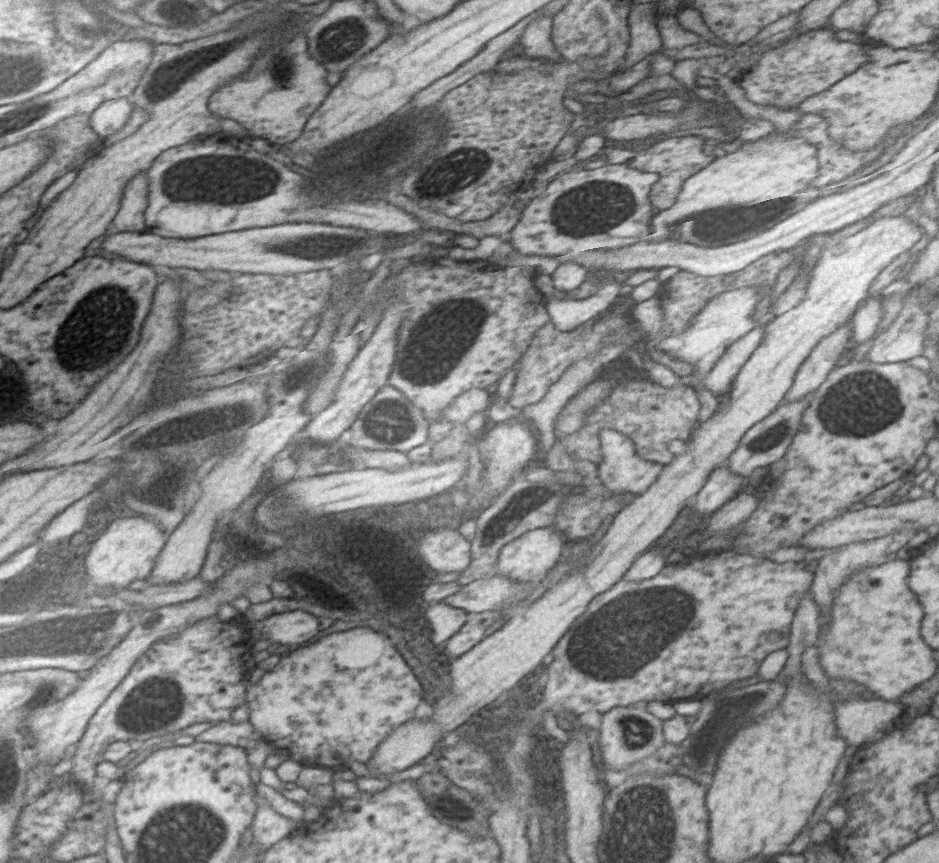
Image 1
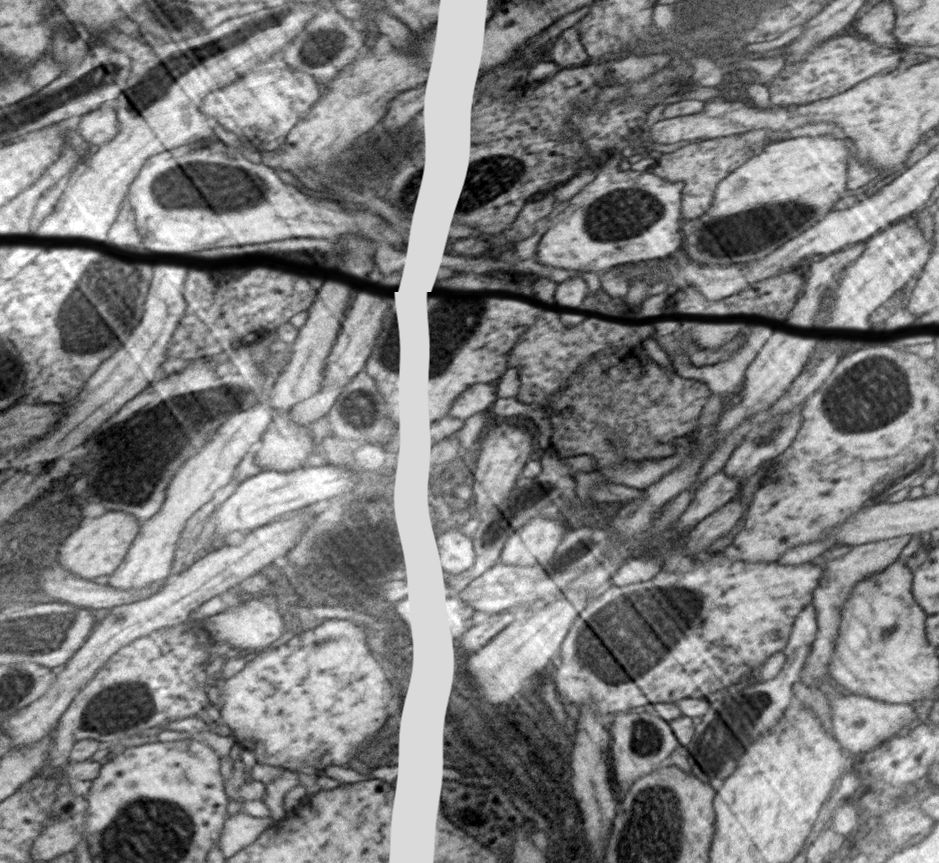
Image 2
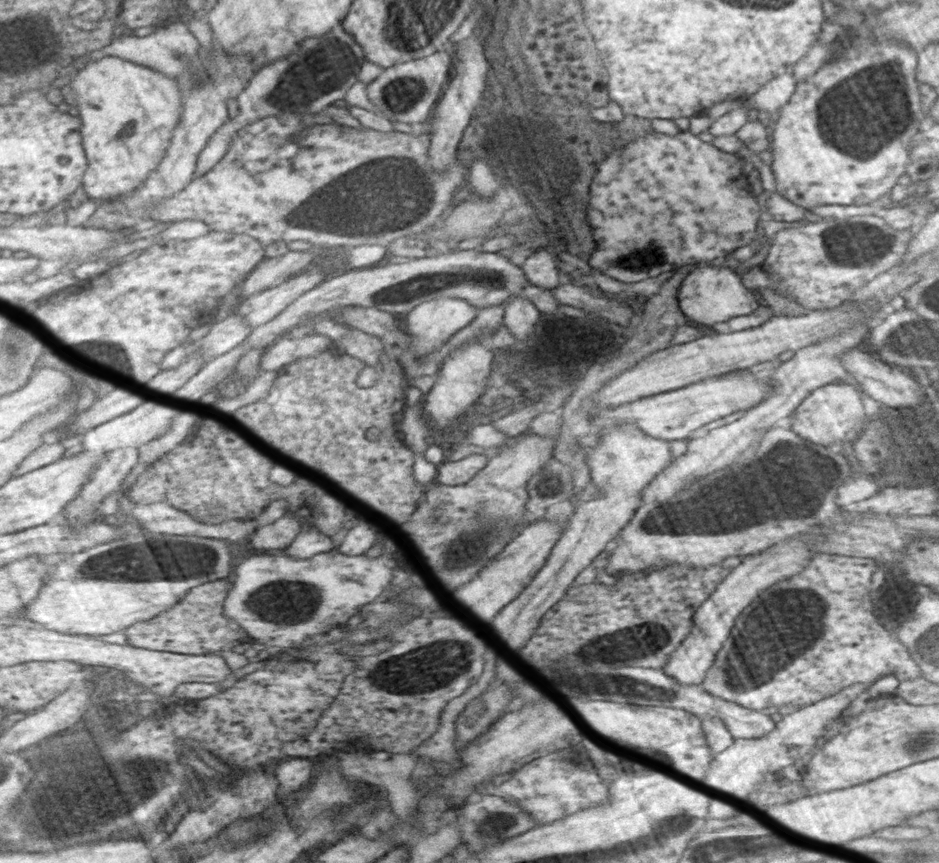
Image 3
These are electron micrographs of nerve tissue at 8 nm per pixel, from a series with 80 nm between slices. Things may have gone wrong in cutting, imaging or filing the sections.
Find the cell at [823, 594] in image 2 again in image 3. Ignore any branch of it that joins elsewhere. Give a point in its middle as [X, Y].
[211, 78]

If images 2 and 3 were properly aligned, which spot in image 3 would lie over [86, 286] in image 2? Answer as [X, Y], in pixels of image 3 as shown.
[786, 657]

